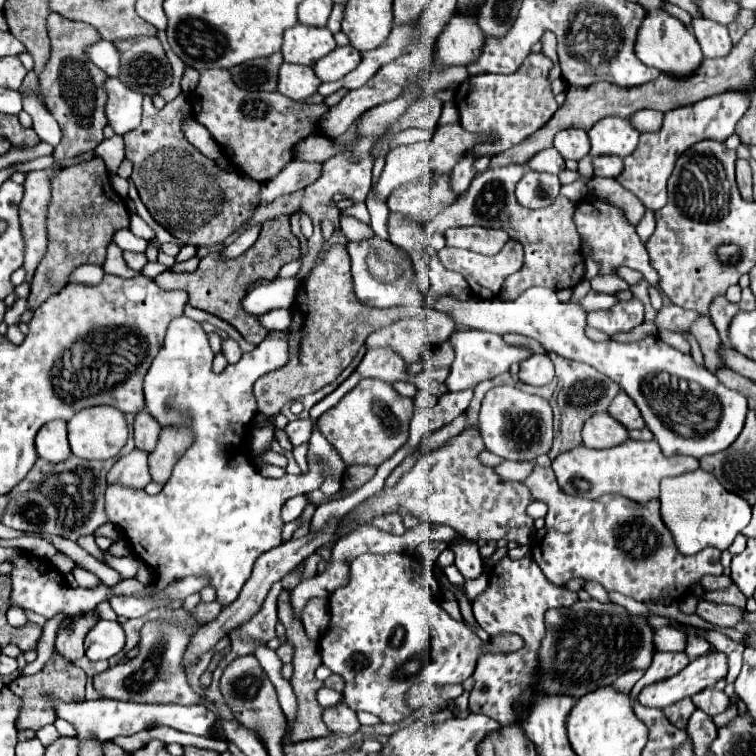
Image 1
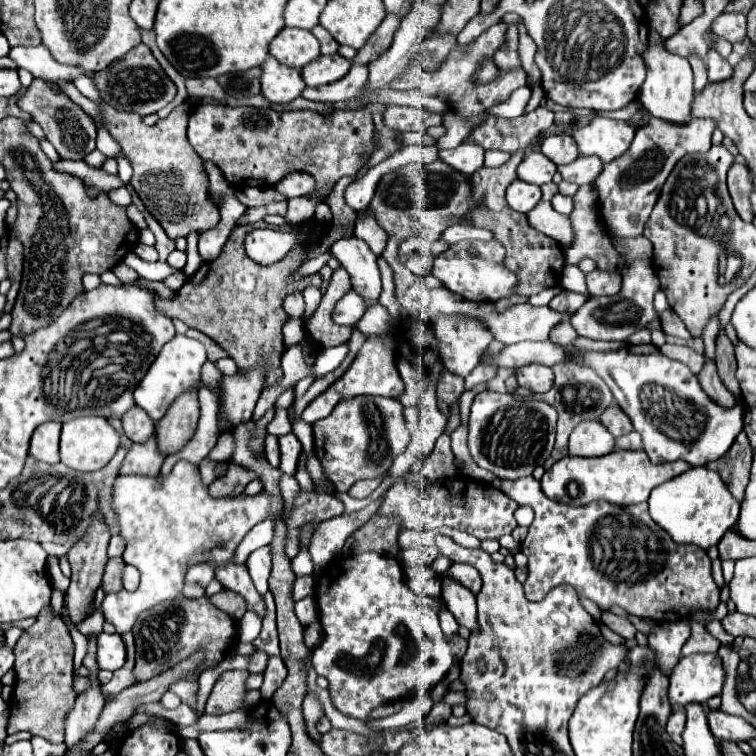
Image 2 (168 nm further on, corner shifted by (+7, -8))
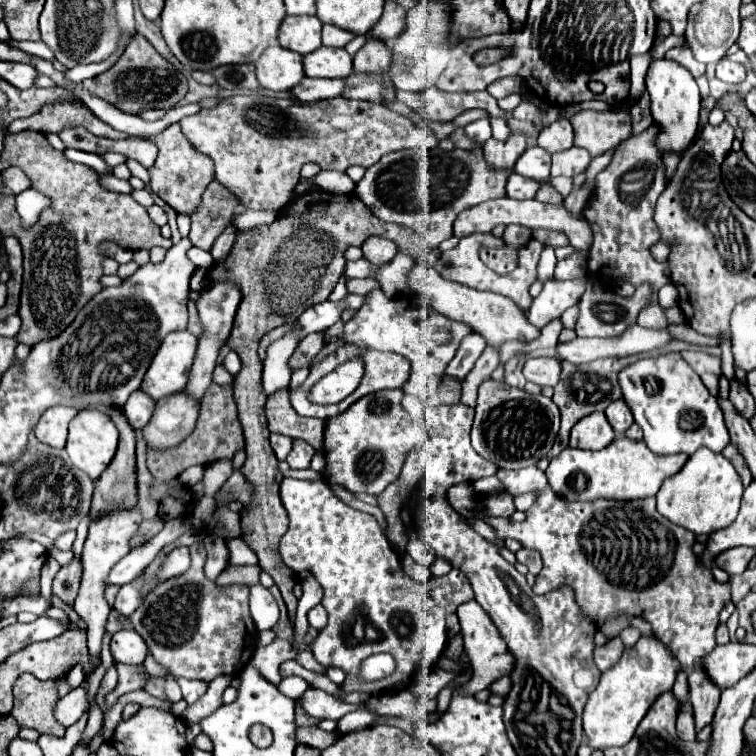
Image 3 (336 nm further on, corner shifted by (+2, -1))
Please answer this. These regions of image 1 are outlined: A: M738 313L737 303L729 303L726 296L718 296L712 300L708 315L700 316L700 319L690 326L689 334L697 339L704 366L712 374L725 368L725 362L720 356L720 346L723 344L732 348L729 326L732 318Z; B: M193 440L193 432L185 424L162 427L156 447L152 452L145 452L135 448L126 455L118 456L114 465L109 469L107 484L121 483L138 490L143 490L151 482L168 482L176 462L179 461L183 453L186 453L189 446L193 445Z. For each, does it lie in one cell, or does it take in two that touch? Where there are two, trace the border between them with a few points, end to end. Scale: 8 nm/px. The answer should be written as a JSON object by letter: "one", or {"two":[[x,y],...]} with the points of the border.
{"A":{"two":[[708,314],[715,329],[721,343]]},"B":{"two":[[149,452],[147,465],[152,481]]}}

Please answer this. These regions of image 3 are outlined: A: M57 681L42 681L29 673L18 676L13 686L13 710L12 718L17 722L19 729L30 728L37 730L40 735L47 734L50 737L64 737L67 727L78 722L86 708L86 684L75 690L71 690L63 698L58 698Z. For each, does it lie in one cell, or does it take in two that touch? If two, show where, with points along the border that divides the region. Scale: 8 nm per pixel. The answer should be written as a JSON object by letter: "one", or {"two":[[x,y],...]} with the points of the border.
{"A":{"two":[[59,698],[53,704],[53,717],[66,727]]}}

